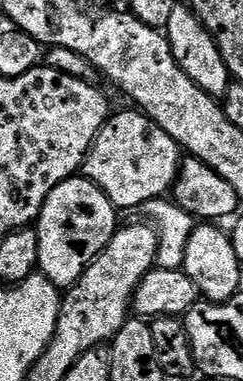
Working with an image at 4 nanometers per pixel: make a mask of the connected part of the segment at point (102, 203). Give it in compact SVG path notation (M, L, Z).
M76 176L57 184L45 200L37 219L39 231L38 269L60 288L70 288L85 268L106 248L115 235L117 208L90 178Z

